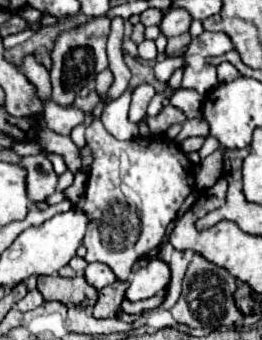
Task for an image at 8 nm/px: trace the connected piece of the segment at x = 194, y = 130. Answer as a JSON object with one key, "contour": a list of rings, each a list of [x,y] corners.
{"contour":[[[204,118],[186,120],[182,132],[176,136],[176,142],[180,144],[184,138],[190,138],[190,136],[202,136],[202,138],[208,138],[208,136],[210,136],[210,126],[208,126],[208,122],[206,122]]]}

